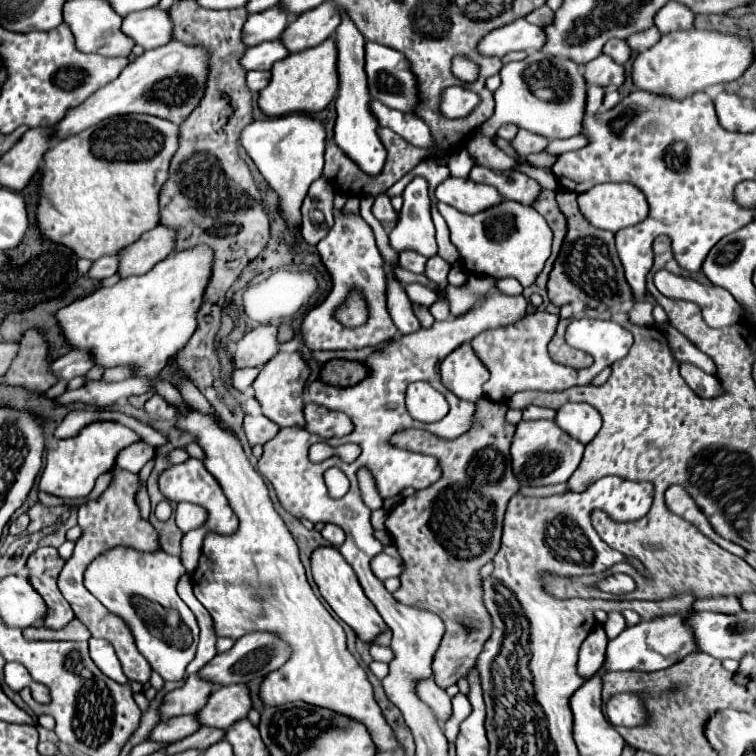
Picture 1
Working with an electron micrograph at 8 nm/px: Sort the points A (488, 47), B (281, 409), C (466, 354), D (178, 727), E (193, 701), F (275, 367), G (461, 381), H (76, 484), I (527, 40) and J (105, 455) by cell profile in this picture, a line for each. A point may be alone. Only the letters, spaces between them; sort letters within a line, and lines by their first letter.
A I
B F
C G
D
E
H J

